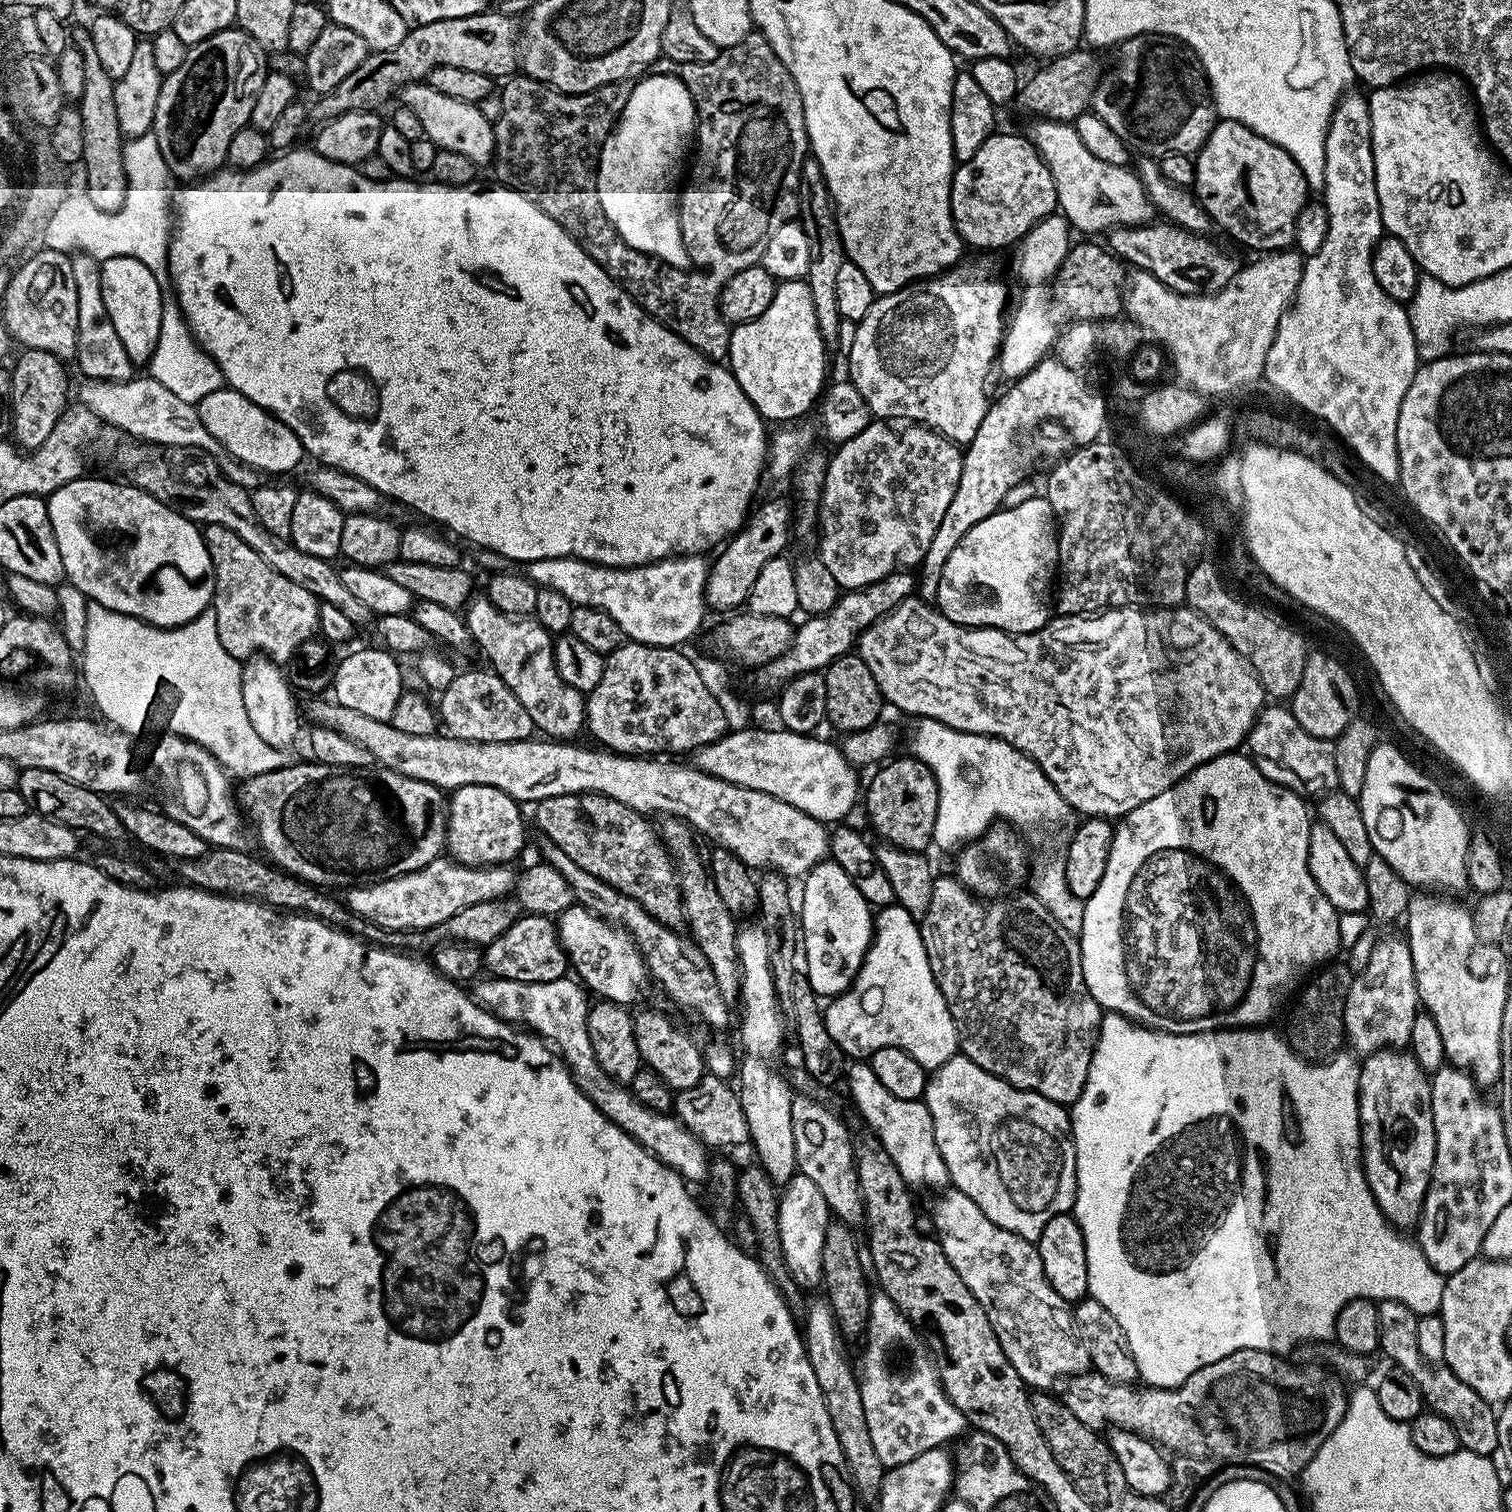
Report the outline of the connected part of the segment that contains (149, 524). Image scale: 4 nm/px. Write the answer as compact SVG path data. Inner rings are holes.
M81 478L54 490L47 497L48 513L50 522L54 530L54 538L58 542L58 550L62 554L62 566L67 583L72 583L78 591L94 604L101 604L115 612L121 612L127 616L136 616L155 628L177 628L194 618L198 614L209 611L212 602L212 593L216 591L216 573L212 571L210 554L204 545L204 538L201 529L186 519L182 514L175 512L173 508L167 508L162 502L158 502L148 492L143 492L141 488L133 488L127 482L115 484L112 480L88 480Z

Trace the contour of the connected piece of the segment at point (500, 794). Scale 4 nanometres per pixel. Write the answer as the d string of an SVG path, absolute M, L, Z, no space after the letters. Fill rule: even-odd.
M462 786L448 796L446 852L458 864L504 866L524 848L524 816L510 794L494 786Z

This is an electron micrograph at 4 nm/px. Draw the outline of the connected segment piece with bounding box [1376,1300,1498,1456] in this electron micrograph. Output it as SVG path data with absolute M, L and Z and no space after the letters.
M1381 1300L1376 1304L1378 1310L1378 1338L1380 1339L1379 1351L1389 1356L1391 1363L1397 1368L1406 1370L1414 1382L1418 1382L1420 1393L1424 1395L1425 1405L1431 1411L1442 1414L1450 1426L1454 1426L1454 1434L1458 1434L1460 1447L1465 1452L1492 1456L1498 1449L1498 1434L1496 1433L1497 1409L1489 1404L1462 1378L1455 1376L1447 1366L1436 1366L1425 1364L1420 1351L1418 1341L1415 1338L1418 1319L1413 1305L1403 1304L1397 1300Z

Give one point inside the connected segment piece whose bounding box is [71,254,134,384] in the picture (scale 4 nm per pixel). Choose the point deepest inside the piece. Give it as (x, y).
(100, 355)

